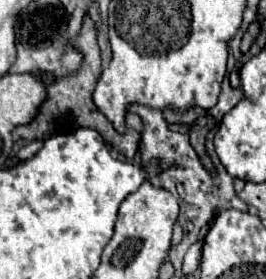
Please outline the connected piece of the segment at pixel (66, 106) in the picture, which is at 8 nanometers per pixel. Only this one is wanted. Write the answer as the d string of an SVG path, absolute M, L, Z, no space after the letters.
M85 18L81 34L73 40L73 44L85 56L83 64L81 64L81 70L77 74L73 74L73 76L59 78L57 82L47 86L47 100L43 102L43 106L39 110L39 116L27 126L17 126L17 134L19 134L19 138L31 142L31 140L43 140L49 134L59 132L59 130L65 134L65 132L73 132L77 128L93 128L105 138L105 142L109 142L115 150L119 150L121 154L125 154L131 160L135 156L137 148L139 148L139 142L141 142L143 122L141 122L141 118L137 114L133 114L133 120L127 122L127 132L119 134L113 128L113 124L93 104L93 90L95 90L95 84L97 84L99 76L101 76L101 54L99 54L99 46L97 46L97 30L95 30L95 26L93 26L93 22L89 18Z

